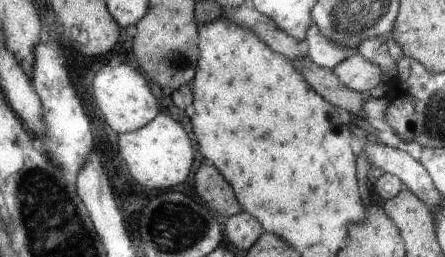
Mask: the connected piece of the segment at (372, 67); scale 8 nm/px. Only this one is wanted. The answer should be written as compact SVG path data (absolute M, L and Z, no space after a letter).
M359 53L344 59L333 71L341 84L362 94L368 94L373 87L383 83L383 70L380 65Z

